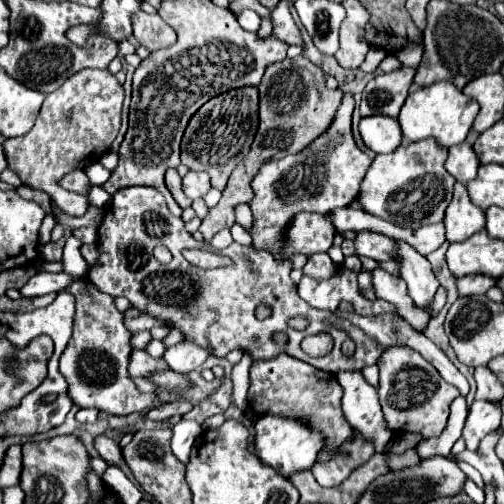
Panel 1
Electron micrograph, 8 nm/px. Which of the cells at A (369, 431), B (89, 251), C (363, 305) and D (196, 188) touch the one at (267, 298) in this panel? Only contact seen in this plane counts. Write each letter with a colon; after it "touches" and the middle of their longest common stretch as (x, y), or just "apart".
A: touches (348, 370)
B: touches (99, 255)
C: touches (310, 304)
D: apart

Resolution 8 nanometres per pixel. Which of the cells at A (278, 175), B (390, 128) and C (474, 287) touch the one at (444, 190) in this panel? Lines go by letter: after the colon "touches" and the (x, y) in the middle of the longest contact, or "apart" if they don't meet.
A: touches (363, 179)
B: touches (391, 151)
C: apart

